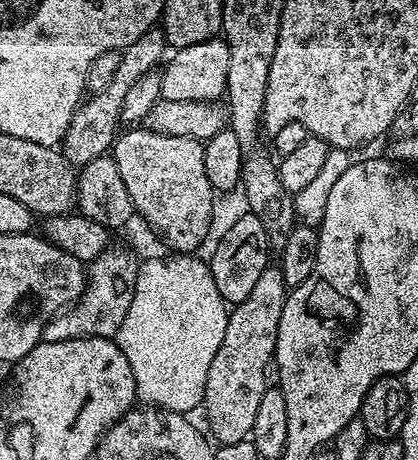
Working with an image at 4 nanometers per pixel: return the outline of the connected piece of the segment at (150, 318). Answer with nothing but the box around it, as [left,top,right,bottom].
[114,253,229,413]

